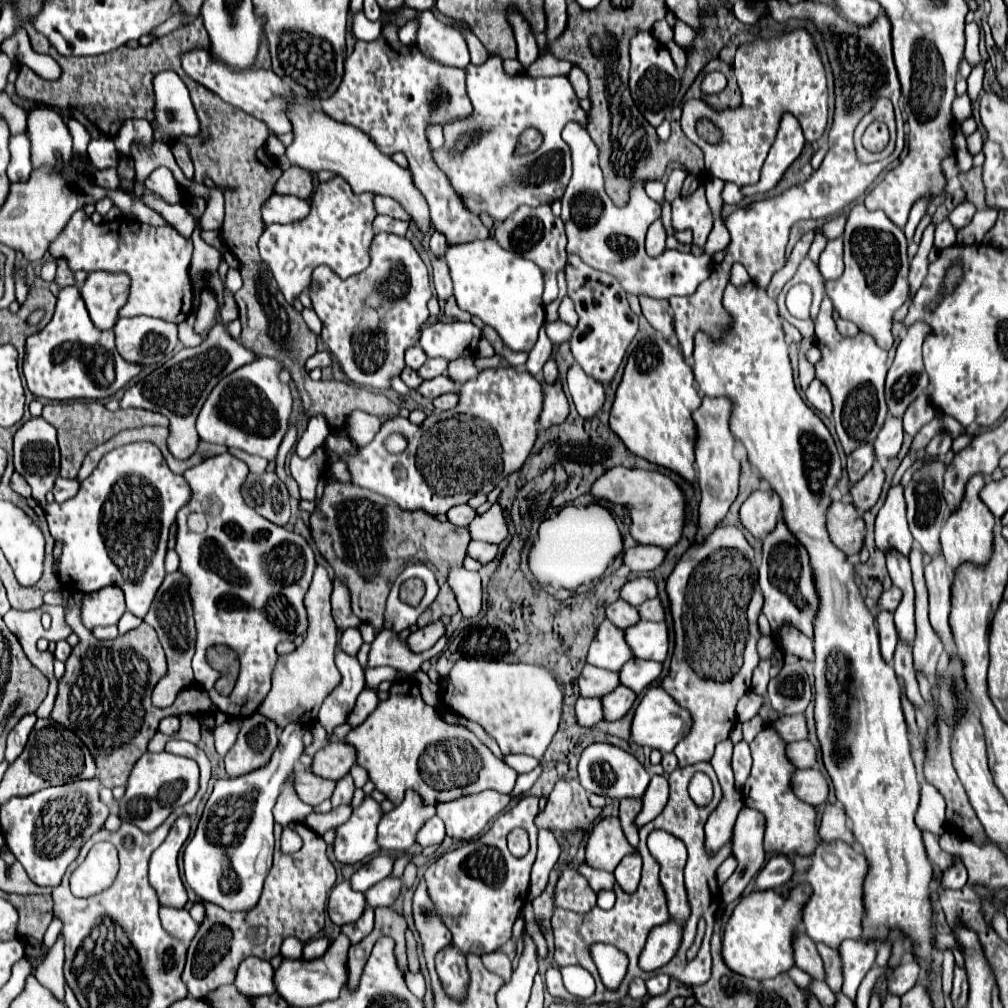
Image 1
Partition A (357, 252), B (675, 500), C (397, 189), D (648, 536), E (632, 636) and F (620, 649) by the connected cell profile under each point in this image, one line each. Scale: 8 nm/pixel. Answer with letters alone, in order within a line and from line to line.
A
B D
C
E
F

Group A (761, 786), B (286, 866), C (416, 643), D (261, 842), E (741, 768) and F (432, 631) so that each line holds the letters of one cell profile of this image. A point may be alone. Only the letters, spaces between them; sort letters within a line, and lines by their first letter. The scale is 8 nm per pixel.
A
B
C F
D
E

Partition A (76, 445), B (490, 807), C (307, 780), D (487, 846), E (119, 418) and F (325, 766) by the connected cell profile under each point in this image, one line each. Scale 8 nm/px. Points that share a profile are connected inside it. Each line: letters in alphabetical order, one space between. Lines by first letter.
A E
B
C
D
F

